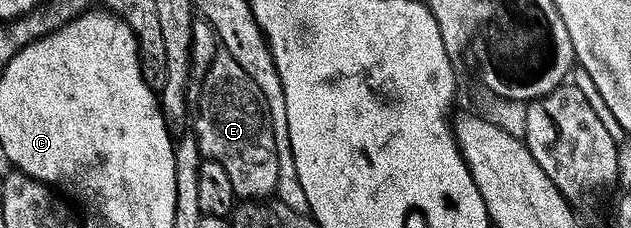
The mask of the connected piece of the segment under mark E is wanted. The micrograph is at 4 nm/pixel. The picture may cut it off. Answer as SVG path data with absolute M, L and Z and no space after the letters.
M204 22L193 25L191 79L187 91L190 95L187 120L193 123L191 135L197 140L204 159L217 160L227 170L234 197L242 201L272 197L277 191L279 160L265 99L243 66L211 38L211 29Z

